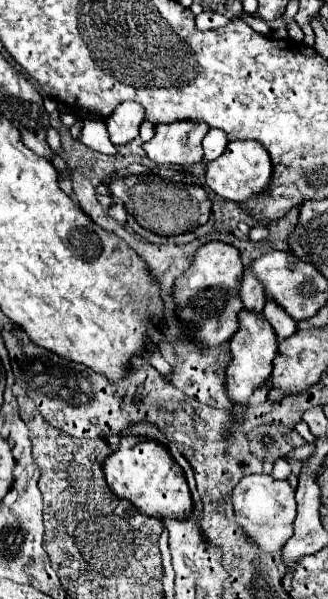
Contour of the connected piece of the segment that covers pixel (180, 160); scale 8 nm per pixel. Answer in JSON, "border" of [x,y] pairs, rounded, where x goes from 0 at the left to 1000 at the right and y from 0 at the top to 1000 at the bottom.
{"border":[[[616,202],[488,205],[476,212],[476,225],[451,239],[439,239],[445,259],[470,272],[506,272],[567,282],[622,265],[616,232],[634,215],[640,212]]]}

